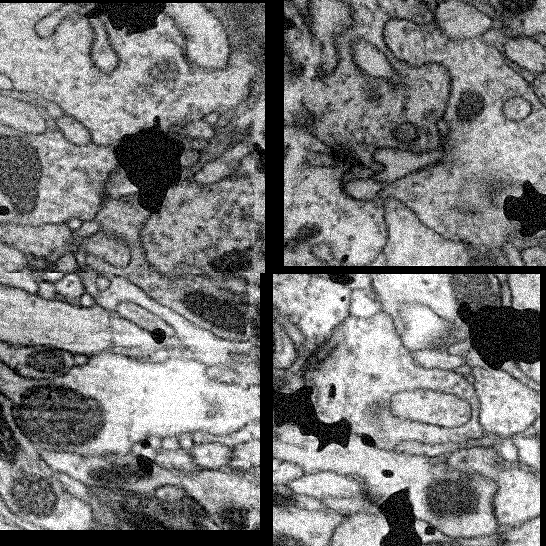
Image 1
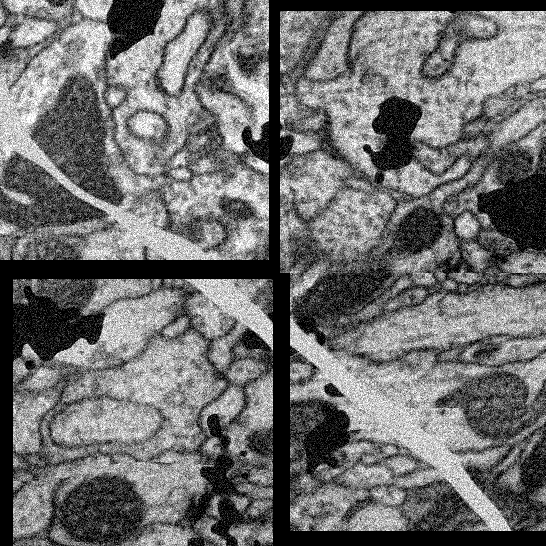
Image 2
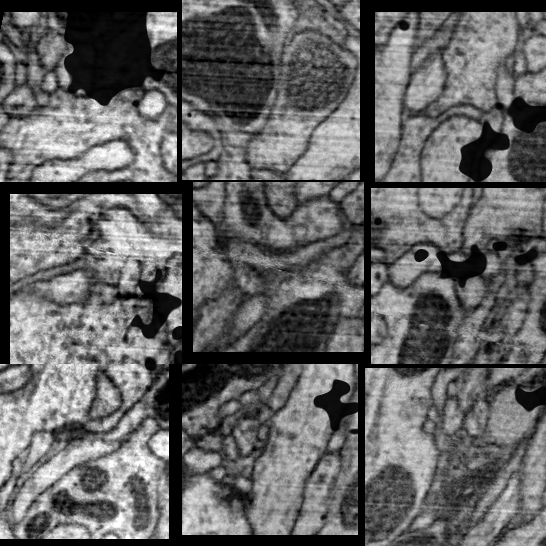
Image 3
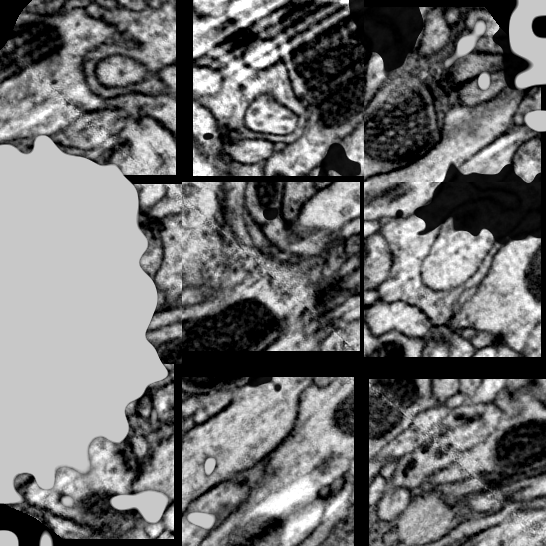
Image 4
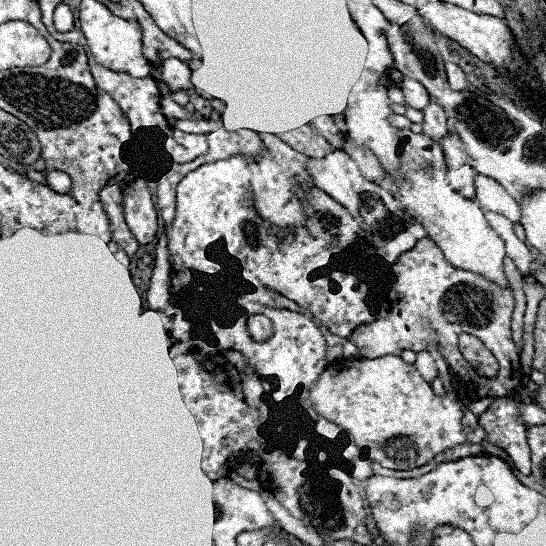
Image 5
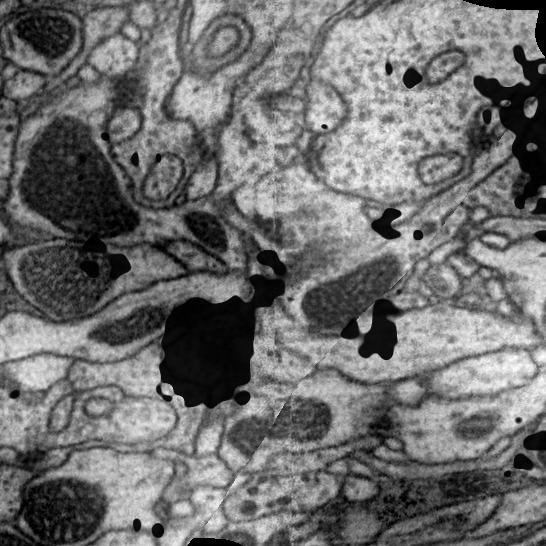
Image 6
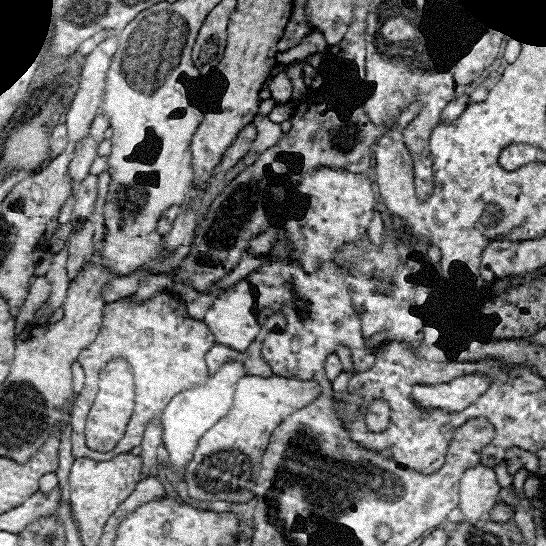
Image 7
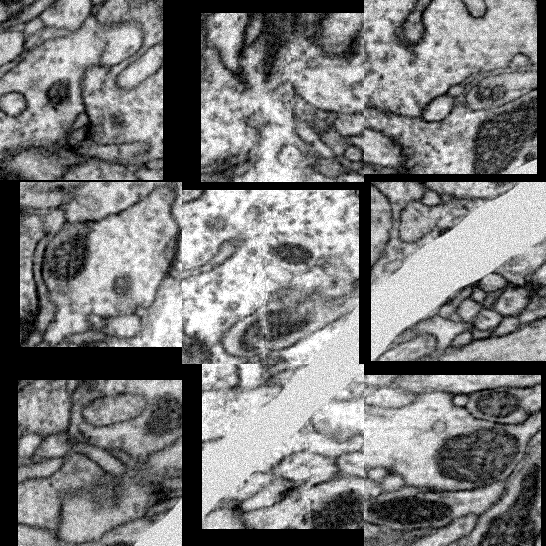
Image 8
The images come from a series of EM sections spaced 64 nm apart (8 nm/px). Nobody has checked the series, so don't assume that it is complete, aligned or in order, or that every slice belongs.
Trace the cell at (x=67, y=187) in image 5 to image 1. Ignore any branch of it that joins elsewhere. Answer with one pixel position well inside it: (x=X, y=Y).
(x=70, y=129)

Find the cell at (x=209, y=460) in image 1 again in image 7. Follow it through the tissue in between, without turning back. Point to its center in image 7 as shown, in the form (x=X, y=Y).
(x=83, y=207)

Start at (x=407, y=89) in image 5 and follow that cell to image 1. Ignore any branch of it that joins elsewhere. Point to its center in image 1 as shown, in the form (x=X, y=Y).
(x=176, y=460)

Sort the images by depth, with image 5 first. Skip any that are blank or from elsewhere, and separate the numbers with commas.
5, 8, 1, 7, 2, 3, 4, 6

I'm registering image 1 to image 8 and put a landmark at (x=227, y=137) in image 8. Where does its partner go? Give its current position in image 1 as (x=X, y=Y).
(x=339, y=129)

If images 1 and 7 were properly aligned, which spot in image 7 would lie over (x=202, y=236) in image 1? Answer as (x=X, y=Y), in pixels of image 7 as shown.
(x=322, y=221)

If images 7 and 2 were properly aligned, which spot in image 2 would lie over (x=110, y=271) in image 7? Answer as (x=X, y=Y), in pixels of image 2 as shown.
(x=237, y=445)

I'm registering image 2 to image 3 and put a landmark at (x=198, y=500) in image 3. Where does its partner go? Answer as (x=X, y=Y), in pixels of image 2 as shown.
(x=521, y=267)

